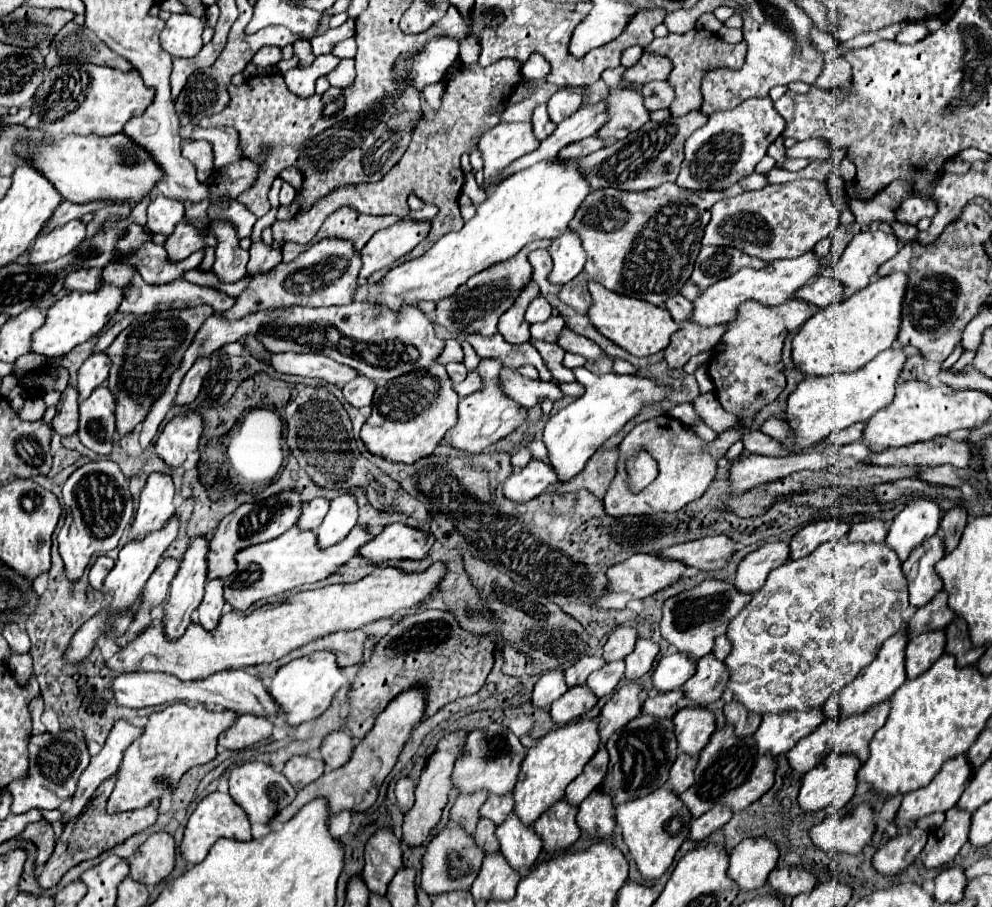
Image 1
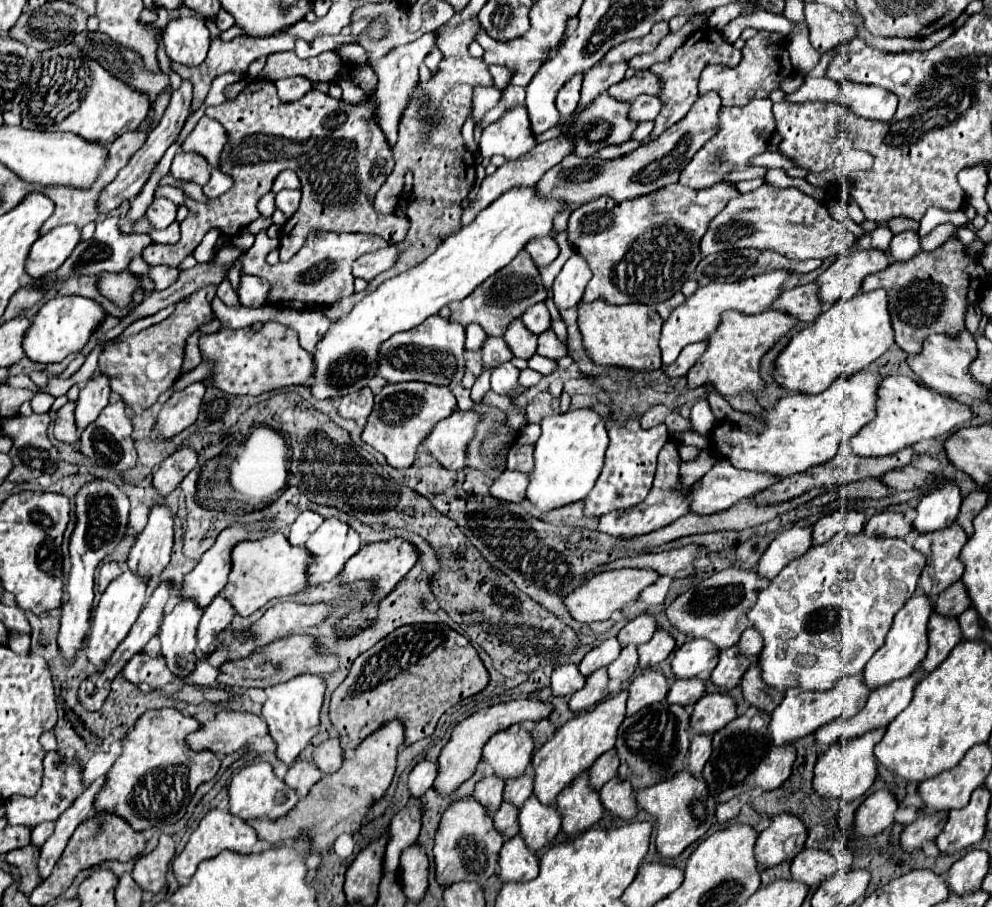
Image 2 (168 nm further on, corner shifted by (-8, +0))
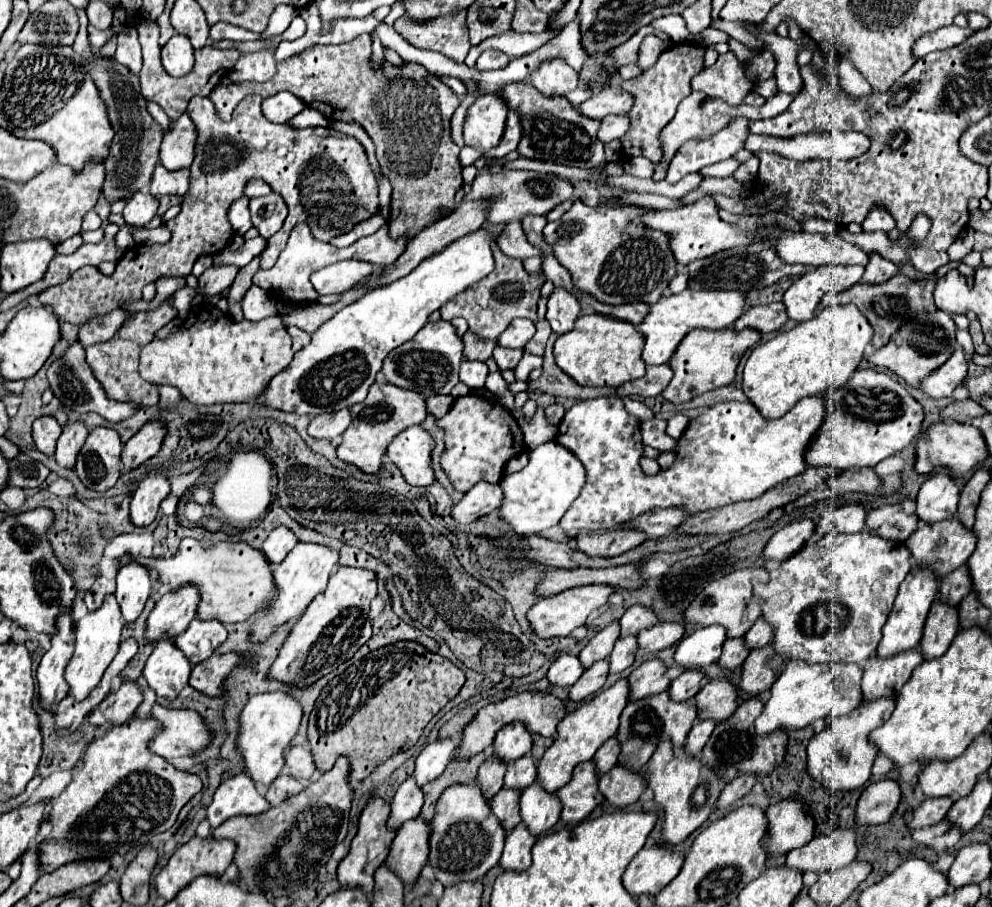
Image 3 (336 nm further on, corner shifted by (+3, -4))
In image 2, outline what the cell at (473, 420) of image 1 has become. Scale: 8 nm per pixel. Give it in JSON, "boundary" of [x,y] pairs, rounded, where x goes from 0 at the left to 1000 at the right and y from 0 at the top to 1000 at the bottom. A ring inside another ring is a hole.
{"boundary":[[[458,454],[427,483],[427,496],[450,518],[464,518],[470,509],[470,490],[478,481],[480,454]]]}

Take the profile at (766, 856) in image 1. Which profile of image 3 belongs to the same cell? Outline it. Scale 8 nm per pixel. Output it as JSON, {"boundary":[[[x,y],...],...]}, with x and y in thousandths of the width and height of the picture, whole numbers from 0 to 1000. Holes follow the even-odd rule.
{"boundary":[[[787,882],[773,891],[773,917],[769,935],[773,944],[787,944],[820,924],[820,902],[803,882]]]}

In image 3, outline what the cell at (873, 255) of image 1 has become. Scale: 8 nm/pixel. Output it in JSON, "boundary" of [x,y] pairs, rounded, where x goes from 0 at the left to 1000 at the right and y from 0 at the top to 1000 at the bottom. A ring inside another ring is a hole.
{"boundary":[[[826,293],[824,298],[809,302],[789,326],[795,351],[803,355],[818,353],[832,324],[844,324],[864,313],[870,304],[870,298],[872,293]]]}

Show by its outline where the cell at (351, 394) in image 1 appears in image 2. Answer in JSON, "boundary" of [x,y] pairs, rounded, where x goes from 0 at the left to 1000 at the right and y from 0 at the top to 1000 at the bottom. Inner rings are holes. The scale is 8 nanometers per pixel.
{"boundary":[[[363,430],[361,434],[351,434],[349,439],[341,441],[341,456],[349,463],[357,463],[361,467],[367,467],[375,452],[375,430]]]}

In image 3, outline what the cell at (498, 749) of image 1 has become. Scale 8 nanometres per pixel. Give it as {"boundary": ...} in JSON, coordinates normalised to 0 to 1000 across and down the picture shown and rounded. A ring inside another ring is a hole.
{"boundary":[[[517,796],[513,800],[507,800],[501,807],[495,822],[497,822],[499,836],[513,842],[513,840],[529,834],[531,829],[535,829],[535,809],[527,798]]]}

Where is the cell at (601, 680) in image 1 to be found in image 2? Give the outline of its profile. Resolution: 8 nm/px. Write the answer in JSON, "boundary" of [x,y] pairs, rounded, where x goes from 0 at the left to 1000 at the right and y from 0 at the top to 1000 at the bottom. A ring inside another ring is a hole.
{"boundary":[[[635,710],[635,712],[631,712],[631,714],[625,719],[623,728],[619,728],[619,730],[613,734],[613,745],[615,745],[617,750],[627,750],[627,752],[629,752],[629,750],[633,750],[633,748],[639,743],[641,734],[643,734],[643,719],[641,719],[641,712]]]}

